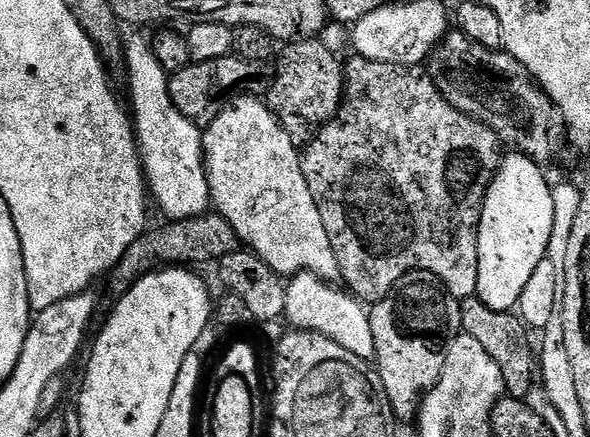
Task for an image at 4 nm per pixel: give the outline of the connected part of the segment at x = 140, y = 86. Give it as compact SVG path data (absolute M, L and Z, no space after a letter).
M129 40L126 45L127 61L128 71L132 75L130 109L134 114L134 128L147 188L168 221L203 217L209 212L212 192L208 186L208 171L204 168L201 126L178 111L168 90L169 74L151 44Z

